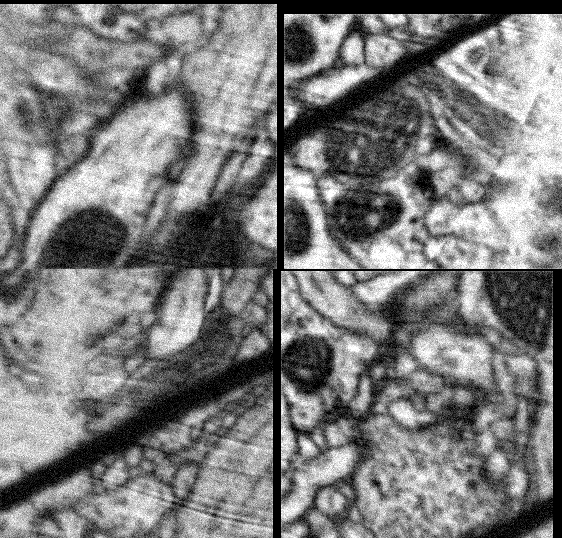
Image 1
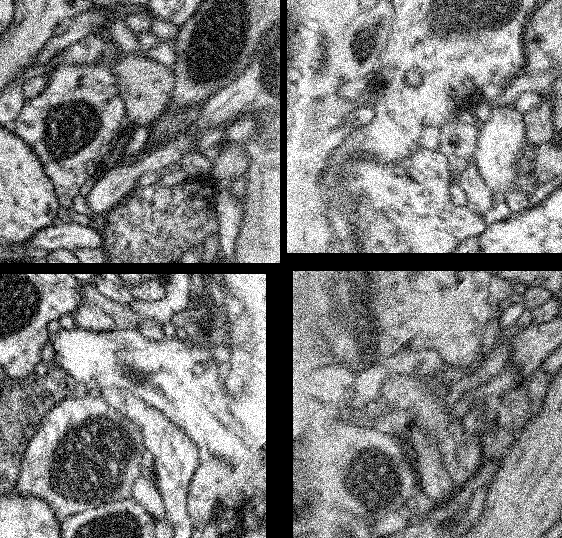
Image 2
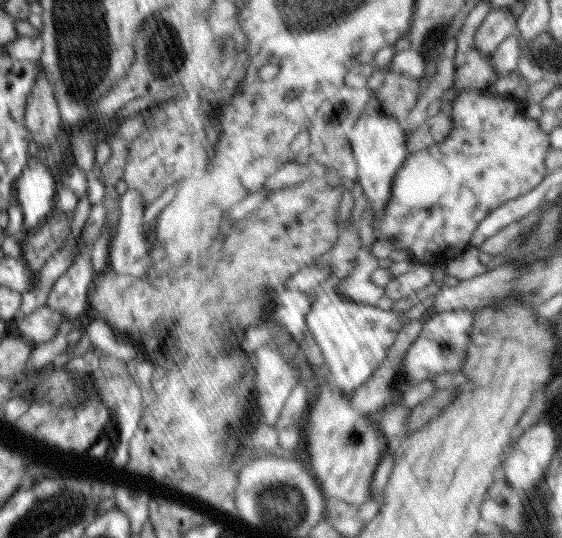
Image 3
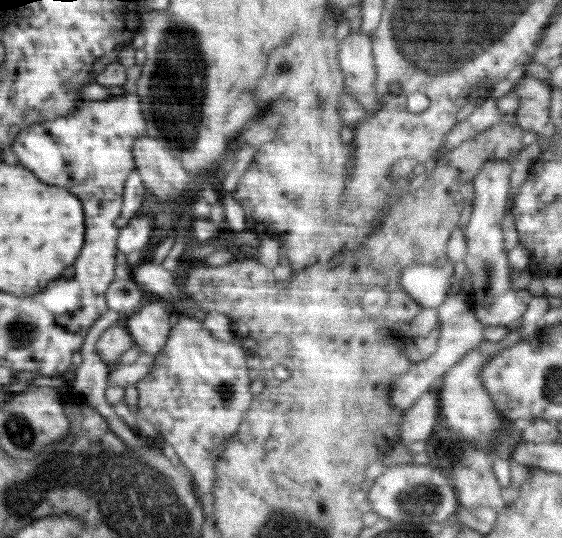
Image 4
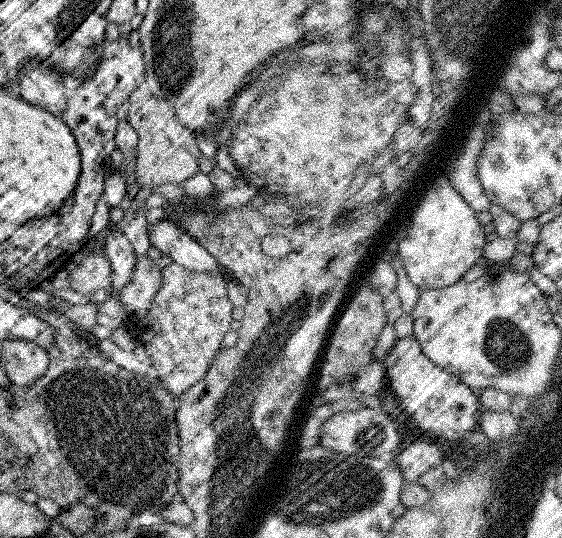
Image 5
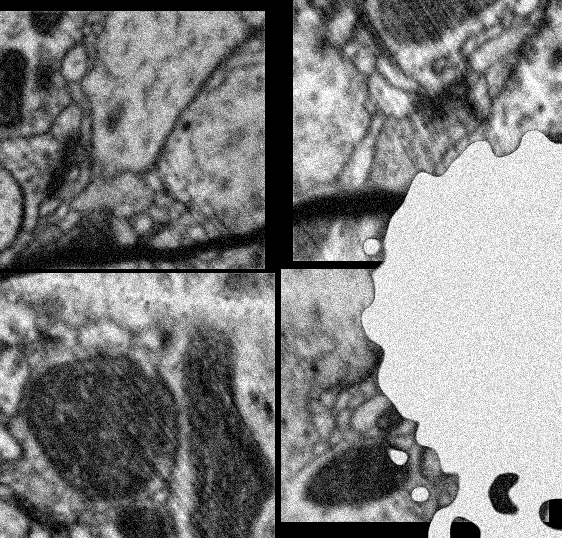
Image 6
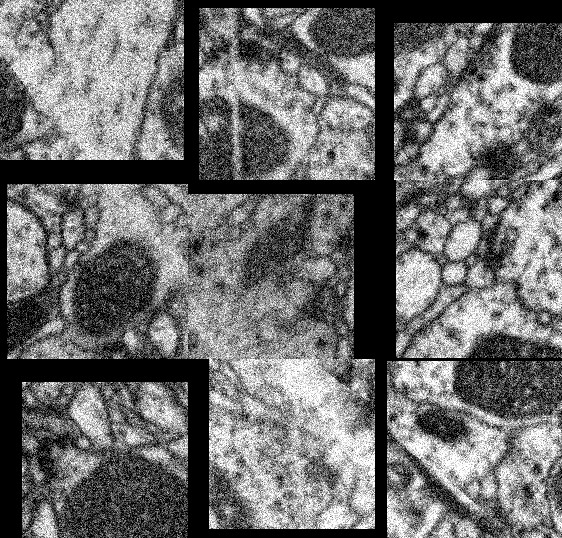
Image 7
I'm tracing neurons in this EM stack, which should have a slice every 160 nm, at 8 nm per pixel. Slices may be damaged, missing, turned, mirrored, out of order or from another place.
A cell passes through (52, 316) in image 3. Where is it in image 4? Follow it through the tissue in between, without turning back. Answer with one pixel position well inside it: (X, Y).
(148, 325)

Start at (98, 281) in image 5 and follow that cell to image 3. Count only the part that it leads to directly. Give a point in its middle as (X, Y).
(9, 357)

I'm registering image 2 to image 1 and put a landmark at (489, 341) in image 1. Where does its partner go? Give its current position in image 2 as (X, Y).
(255, 102)

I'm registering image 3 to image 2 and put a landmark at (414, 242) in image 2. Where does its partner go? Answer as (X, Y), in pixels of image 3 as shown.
(290, 236)

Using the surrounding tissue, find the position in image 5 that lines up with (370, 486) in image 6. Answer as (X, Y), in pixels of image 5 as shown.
(352, 505)

